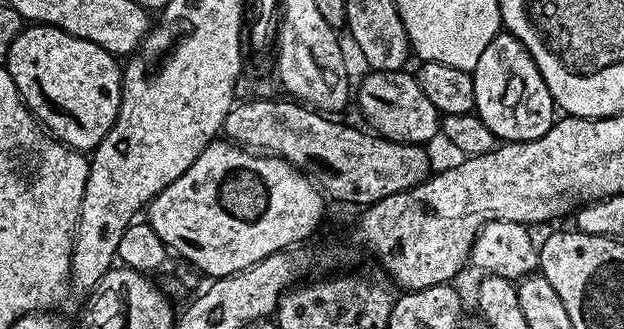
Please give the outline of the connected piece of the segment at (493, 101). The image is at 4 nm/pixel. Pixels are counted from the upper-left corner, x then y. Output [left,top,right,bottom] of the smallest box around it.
[472,30,556,142]

